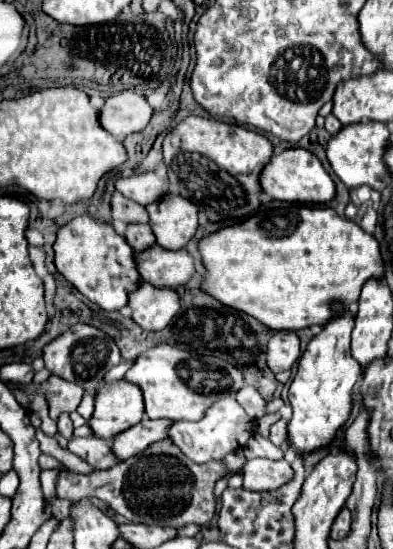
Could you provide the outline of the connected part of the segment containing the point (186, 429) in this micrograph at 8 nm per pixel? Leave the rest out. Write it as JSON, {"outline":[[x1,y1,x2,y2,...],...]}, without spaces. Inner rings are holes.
{"outline":[[224,397,216,401,196,423,174,421,172,427,168,429,168,437,174,441,174,445,180,447,180,451,186,457,190,457,194,463,224,459,226,453,242,449,252,433,254,433,254,421,246,415,246,411,240,407,240,403,234,397]]}

